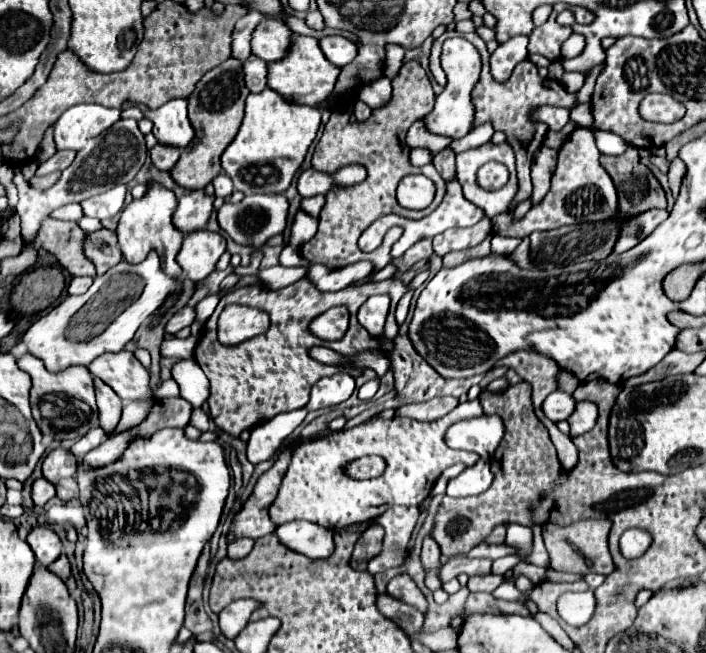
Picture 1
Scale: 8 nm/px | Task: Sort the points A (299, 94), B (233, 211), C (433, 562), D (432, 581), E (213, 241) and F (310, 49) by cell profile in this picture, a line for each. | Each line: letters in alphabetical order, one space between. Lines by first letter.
A F
B
C D
E

